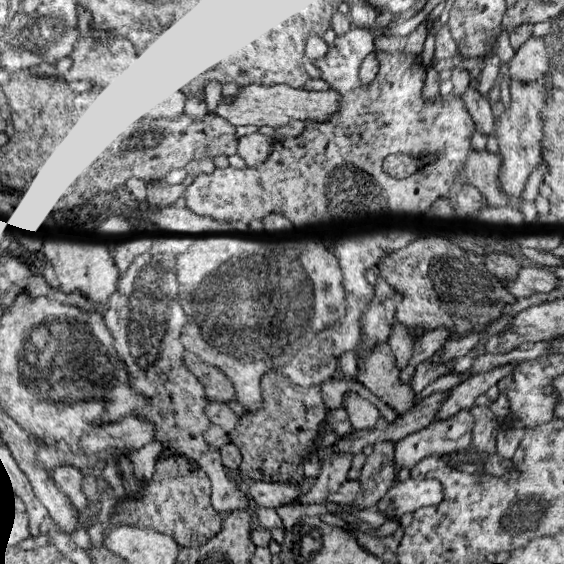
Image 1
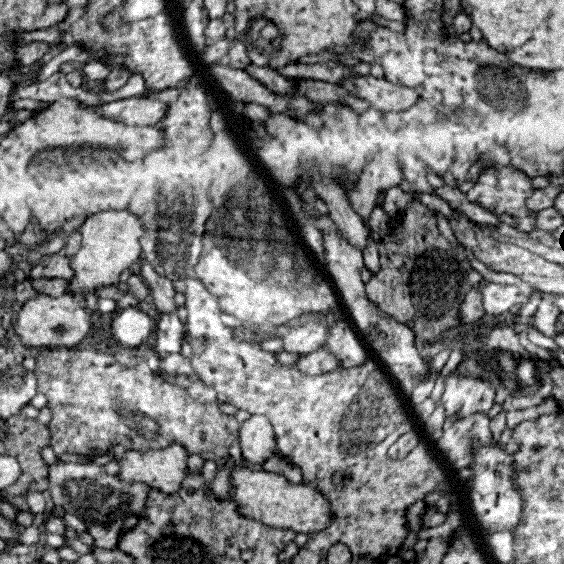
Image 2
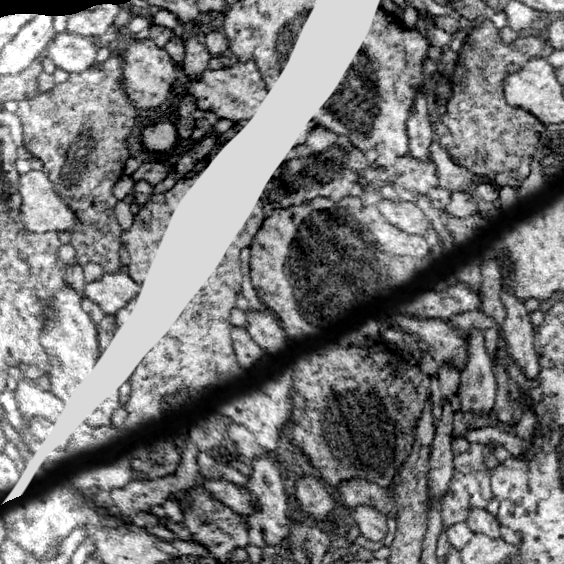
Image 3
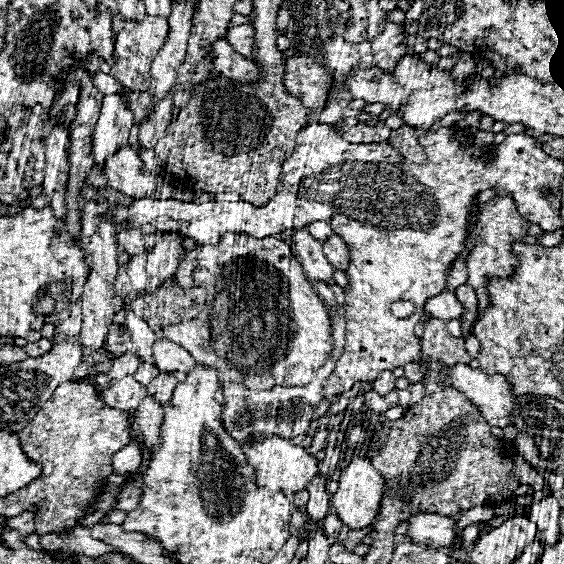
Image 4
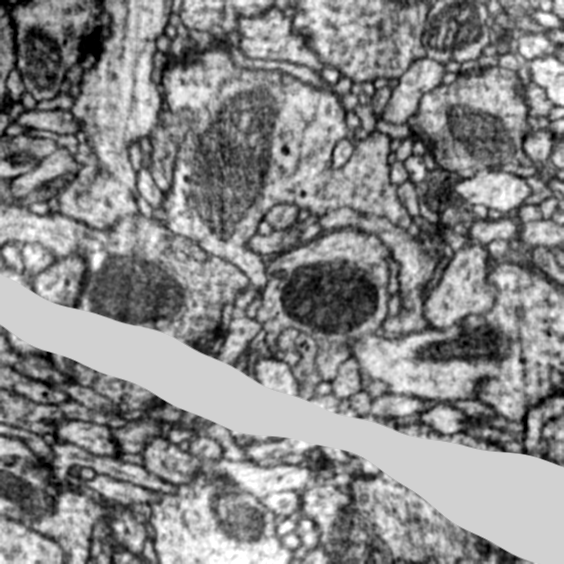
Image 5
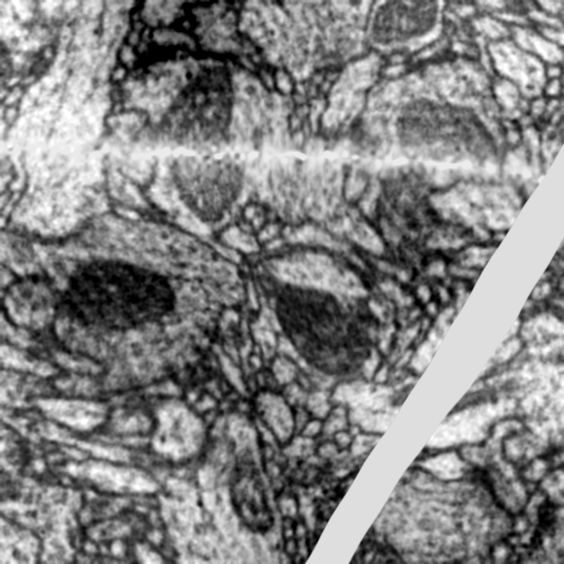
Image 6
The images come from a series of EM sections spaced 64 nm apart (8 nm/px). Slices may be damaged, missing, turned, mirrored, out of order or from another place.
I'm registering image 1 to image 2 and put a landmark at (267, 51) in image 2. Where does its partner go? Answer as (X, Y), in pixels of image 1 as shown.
(313, 524)

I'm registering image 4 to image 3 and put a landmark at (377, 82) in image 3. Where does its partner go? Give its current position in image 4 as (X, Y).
(196, 492)

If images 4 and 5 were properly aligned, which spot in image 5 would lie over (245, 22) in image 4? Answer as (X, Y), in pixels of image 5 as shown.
(26, 250)

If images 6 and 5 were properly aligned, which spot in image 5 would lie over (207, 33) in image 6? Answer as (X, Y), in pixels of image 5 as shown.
(250, 40)

